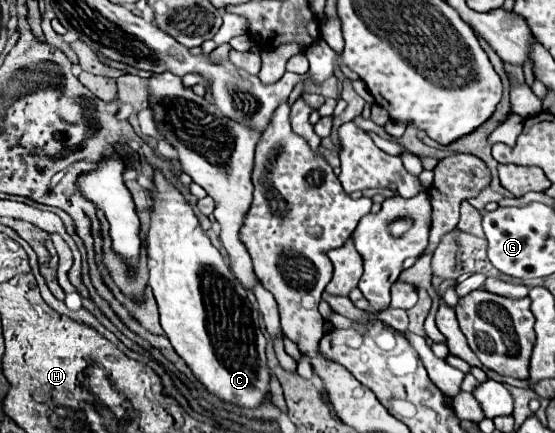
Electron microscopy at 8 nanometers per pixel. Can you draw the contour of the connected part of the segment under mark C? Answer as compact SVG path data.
M154 170L154 202L150 206L150 228L146 232L144 246L150 260L148 284L158 302L162 330L174 346L176 354L190 366L190 370L210 394L244 408L260 406L270 392L270 374L264 354L266 338L260 332L258 314L250 308L246 288L236 280L236 276L224 264L220 252L212 246L210 238L200 228L200 222L184 194L174 184L170 184L160 170Z

